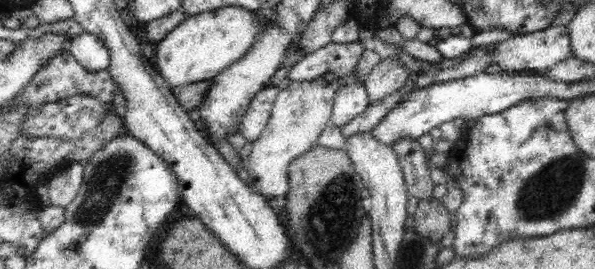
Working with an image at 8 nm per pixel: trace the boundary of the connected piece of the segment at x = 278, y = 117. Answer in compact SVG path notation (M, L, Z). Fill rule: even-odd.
M363 50L363 53L358 58L359 61L355 66L354 74L350 76L345 76L344 78L335 77L332 83L325 82L323 77L313 81L291 82L287 88L279 90L266 129L257 140L252 142L253 150L248 157L247 171L250 177L249 185L253 191L270 198L285 198L285 195L289 193L288 167L297 157L300 157L303 153L310 151L318 145L319 136L325 127L331 123L333 101L335 99L335 93L339 91L339 87L347 87L347 85L351 85L351 83L364 83L373 67L382 59L378 53L371 50Z

